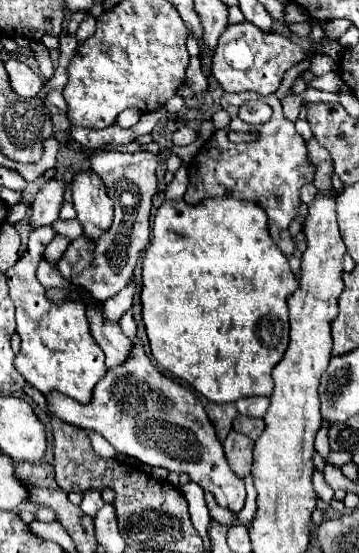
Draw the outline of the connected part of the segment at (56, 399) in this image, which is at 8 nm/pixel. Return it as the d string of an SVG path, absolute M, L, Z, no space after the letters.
M138 337L134 339L130 359L122 367L110 369L102 377L102 381L94 387L90 403L78 403L68 395L58 395L58 391L44 397L46 407L54 417L84 431L98 431L108 439L116 453L128 455L150 467L186 473L202 489L210 491L218 505L230 507L236 513L240 513L244 507L244 481L230 471L224 459L222 443L216 439L204 405L192 391L154 367L154 363L146 357Z

